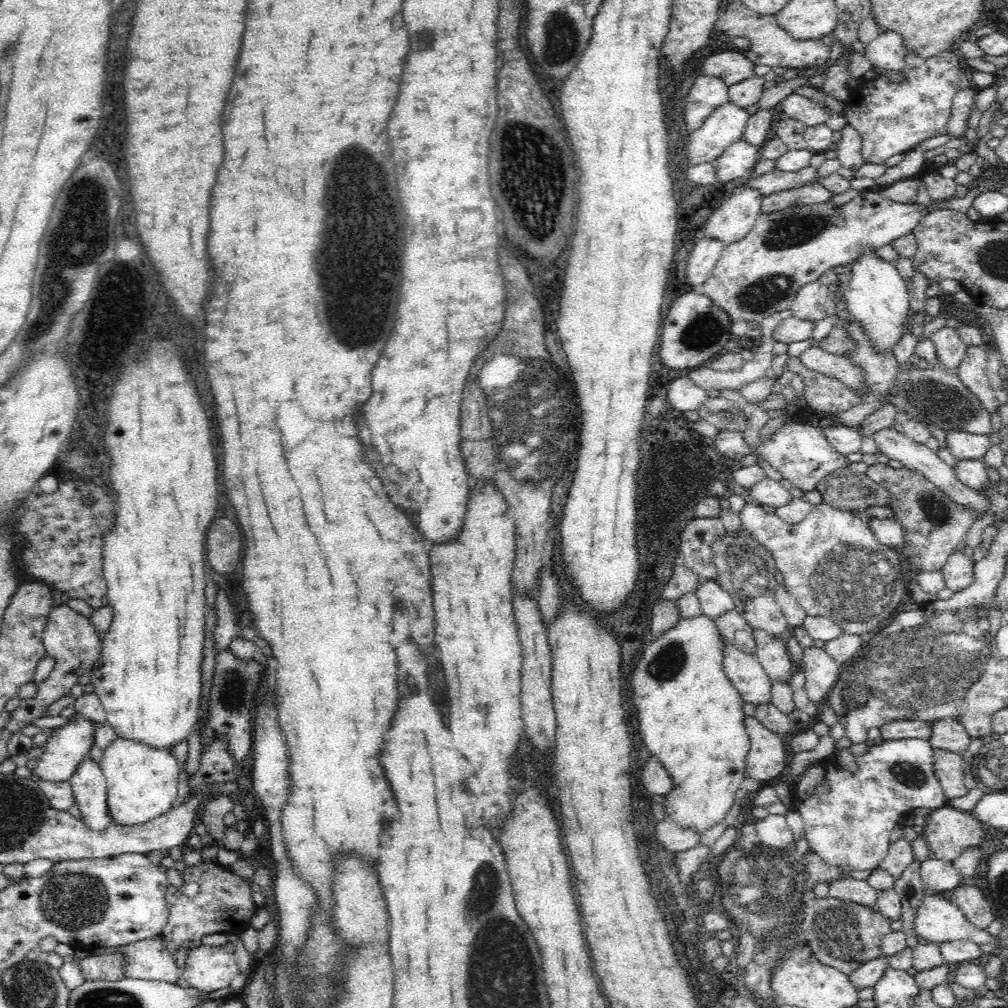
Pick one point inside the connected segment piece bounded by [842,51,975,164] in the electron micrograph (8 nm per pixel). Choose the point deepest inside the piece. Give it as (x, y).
(891, 118)

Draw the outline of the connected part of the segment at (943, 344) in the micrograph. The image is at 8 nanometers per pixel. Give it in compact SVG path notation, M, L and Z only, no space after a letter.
M952 327L936 330L930 340L935 345L939 364L946 370L956 370L969 348L959 337L957 329Z

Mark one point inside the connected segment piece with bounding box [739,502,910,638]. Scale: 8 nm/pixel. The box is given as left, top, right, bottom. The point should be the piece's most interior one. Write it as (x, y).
(833, 566)

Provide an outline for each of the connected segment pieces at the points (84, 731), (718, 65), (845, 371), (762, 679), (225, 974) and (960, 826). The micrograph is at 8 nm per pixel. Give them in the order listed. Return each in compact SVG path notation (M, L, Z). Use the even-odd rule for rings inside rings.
M76 717L60 728L49 731L51 735L32 773L46 782L69 781L95 742L92 723L89 718Z
M726 50L708 56L702 62L699 73L703 76L720 78L730 88L754 76L755 68L756 65L743 54L743 51Z
M814 345L812 348L806 348L799 357L812 372L838 379L850 387L854 393L867 391L865 390L863 368L853 364L847 356L832 354L818 345Z
M724 638L723 665L727 678L750 705L771 702L772 680L758 662L757 656L738 649Z
M222 946L190 949L183 968L183 978L189 985L204 992L226 988L238 973L234 953L226 952Z
M946 804L926 817L922 833L930 858L955 861L966 847L982 844L992 835L990 828L982 825L971 813Z

